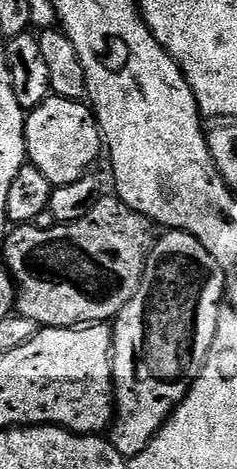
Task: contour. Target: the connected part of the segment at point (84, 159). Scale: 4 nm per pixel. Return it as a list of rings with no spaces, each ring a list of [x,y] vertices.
[[[54,94],[47,97],[45,102],[41,102],[36,108],[30,109],[26,113],[25,119],[25,142],[27,143],[27,158],[30,164],[53,186],[76,183],[82,176],[90,173],[93,166],[91,163],[98,158],[99,152],[104,151],[103,133],[99,130],[99,124],[95,121],[95,113],[91,111],[86,103],[77,100],[66,100]]]

